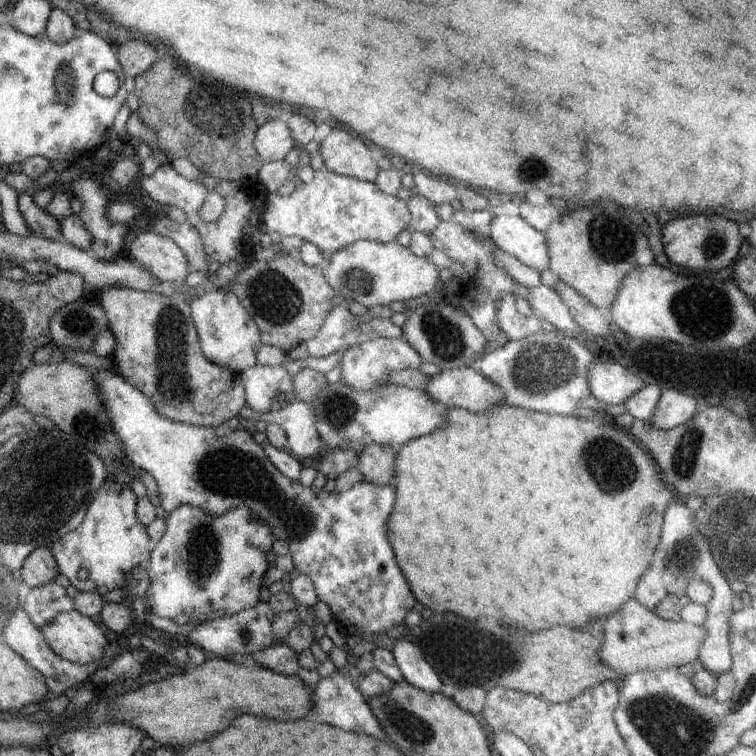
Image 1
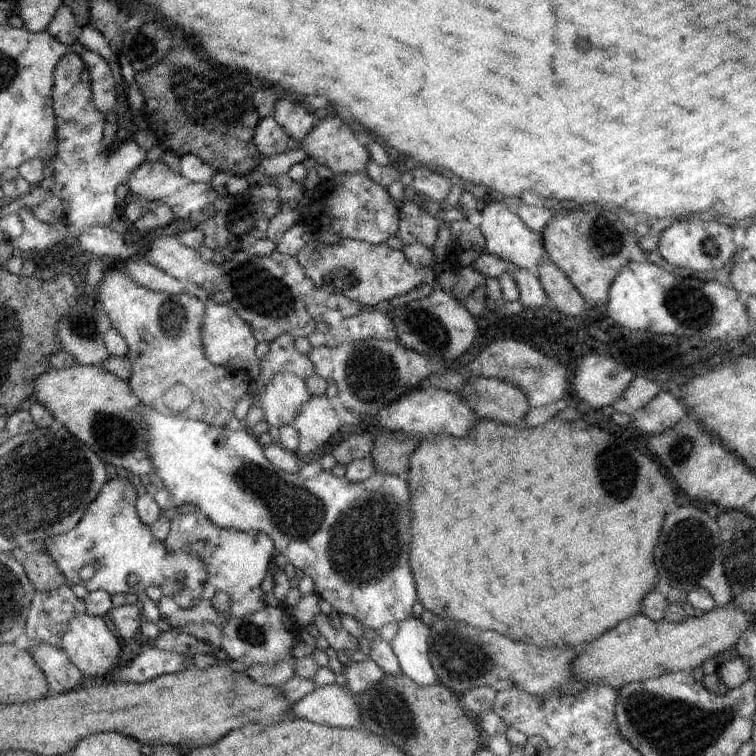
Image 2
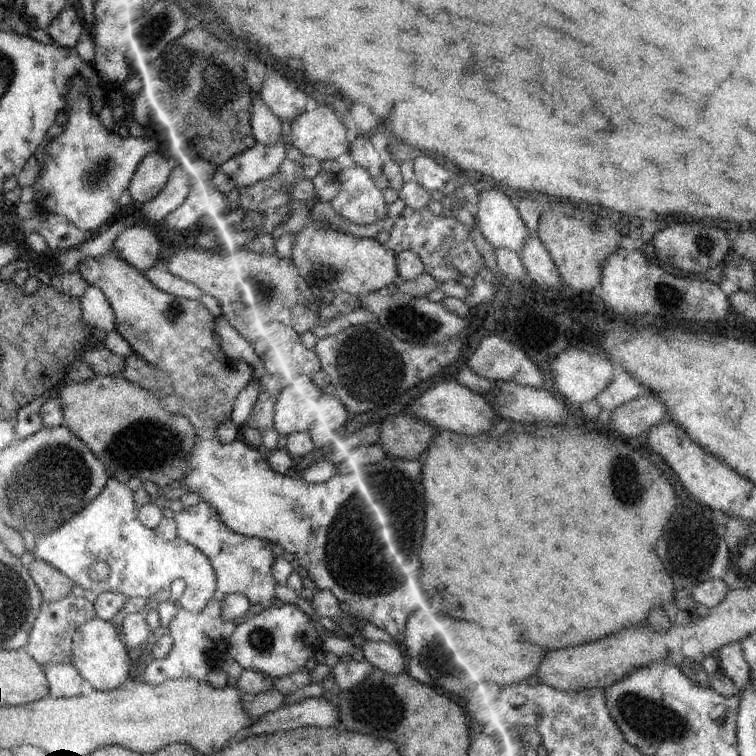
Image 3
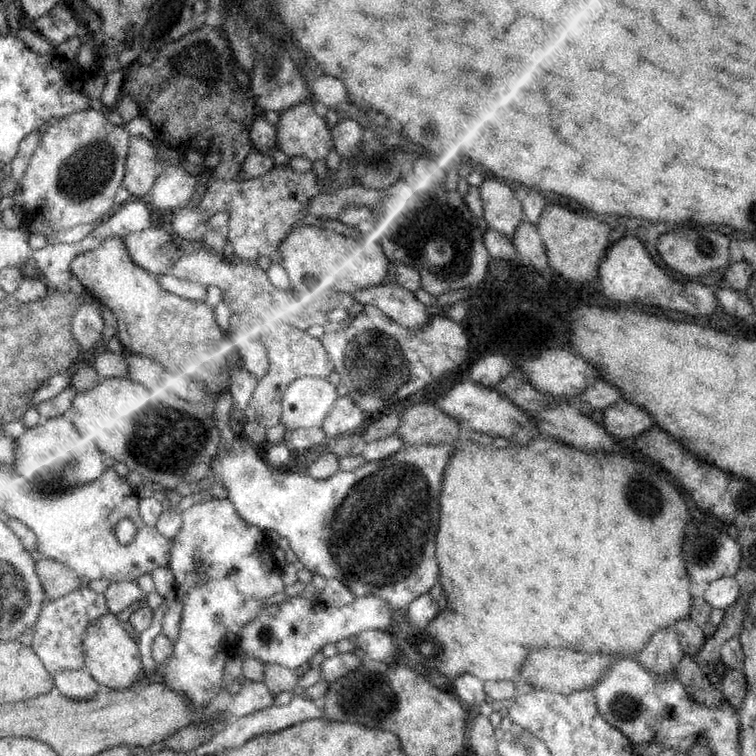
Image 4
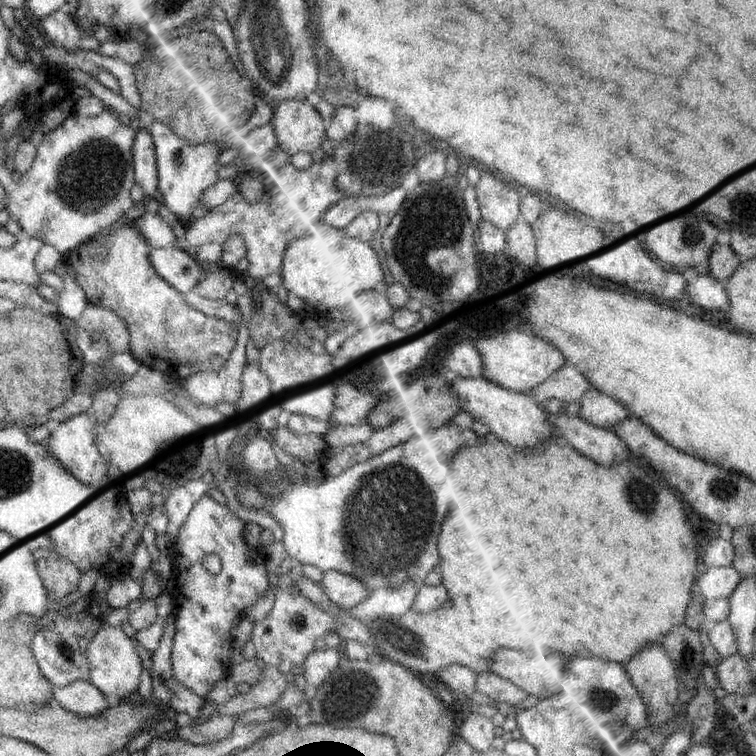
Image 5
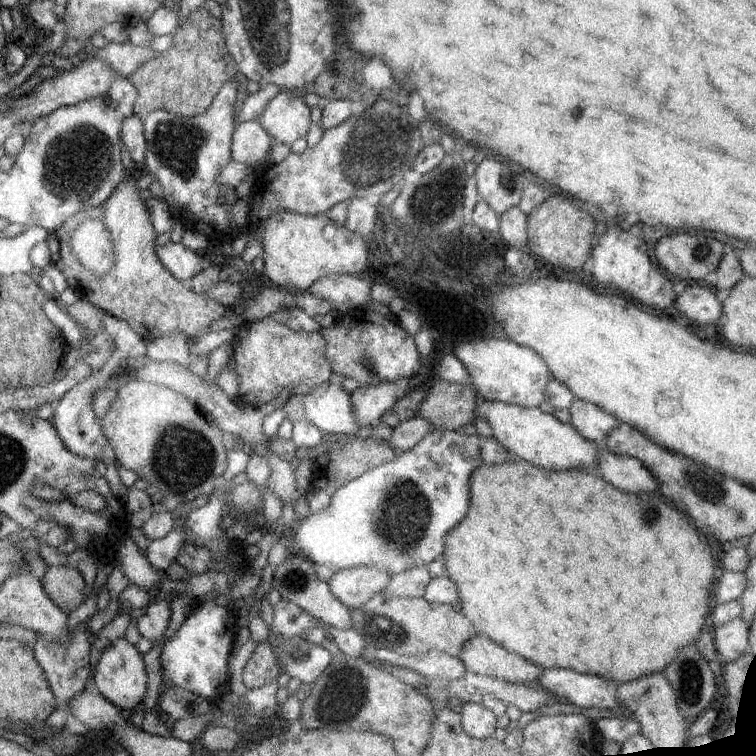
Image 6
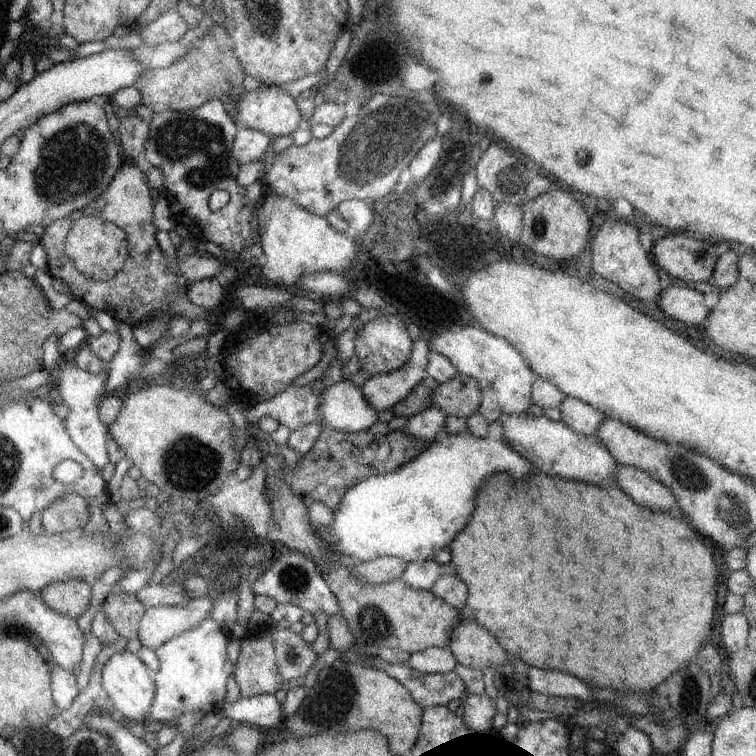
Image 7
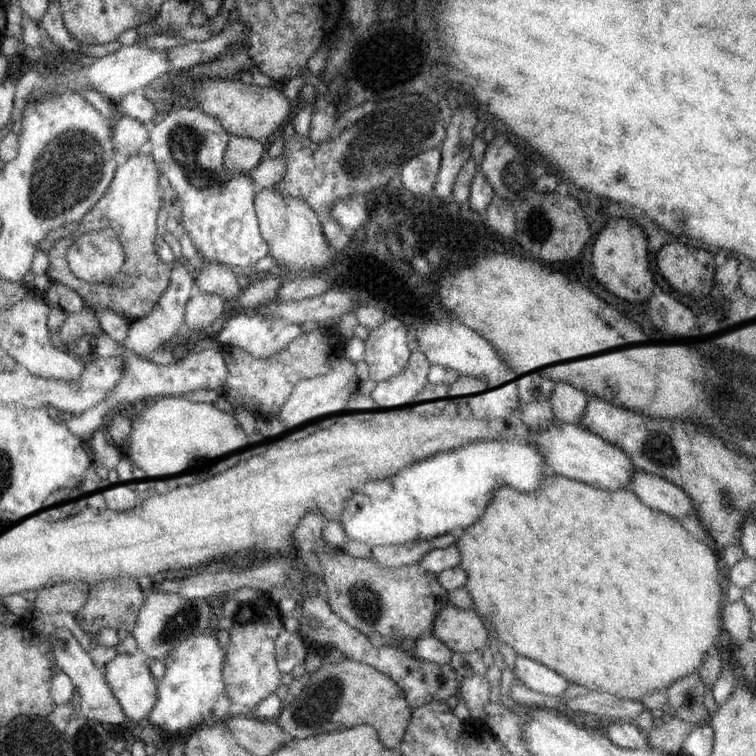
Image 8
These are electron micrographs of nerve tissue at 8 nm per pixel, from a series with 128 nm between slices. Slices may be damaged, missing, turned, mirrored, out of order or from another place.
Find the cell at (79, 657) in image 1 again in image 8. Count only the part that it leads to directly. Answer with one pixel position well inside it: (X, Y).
(130, 681)

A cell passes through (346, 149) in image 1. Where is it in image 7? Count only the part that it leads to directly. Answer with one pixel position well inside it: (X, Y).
(268, 109)

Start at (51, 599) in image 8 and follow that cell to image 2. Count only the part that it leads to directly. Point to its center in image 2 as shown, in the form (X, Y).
(43, 574)

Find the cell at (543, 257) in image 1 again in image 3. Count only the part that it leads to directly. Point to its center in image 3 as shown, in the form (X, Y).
(496, 218)

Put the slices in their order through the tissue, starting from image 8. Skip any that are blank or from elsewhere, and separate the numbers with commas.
8, 7, 6, 5, 4, 3, 2, 1

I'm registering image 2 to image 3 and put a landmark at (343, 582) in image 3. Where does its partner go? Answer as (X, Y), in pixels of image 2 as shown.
(341, 578)

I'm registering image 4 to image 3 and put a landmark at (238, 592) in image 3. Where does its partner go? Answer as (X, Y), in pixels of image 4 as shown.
(239, 585)

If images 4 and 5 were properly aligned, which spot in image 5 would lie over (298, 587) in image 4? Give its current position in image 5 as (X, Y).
(293, 585)

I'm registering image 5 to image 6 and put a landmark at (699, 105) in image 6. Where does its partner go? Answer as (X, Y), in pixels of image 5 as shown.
(701, 110)

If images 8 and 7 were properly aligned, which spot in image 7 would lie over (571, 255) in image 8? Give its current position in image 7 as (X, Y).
(569, 248)

